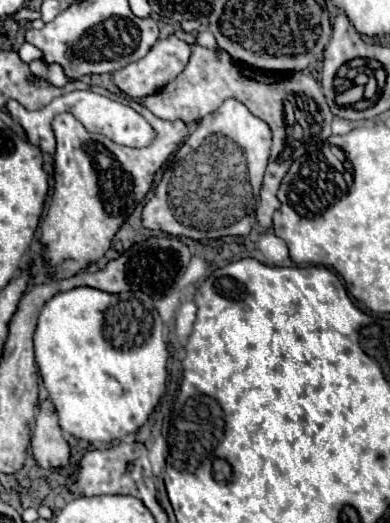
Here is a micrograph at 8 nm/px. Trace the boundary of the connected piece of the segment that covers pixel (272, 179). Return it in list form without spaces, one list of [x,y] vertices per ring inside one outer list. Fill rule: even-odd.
[[[194,46],[190,62],[180,72],[180,76],[176,76],[170,84],[166,84],[164,90],[156,92],[154,96],[142,98],[142,104],[162,120],[184,120],[186,124],[190,124],[214,112],[226,98],[240,100],[254,116],[262,118],[272,128],[274,144],[272,144],[272,154],[266,168],[264,184],[262,184],[264,192],[278,190],[290,164],[306,152],[308,144],[312,146],[316,142],[324,142],[330,136],[332,112],[326,104],[320,84],[308,72],[294,72],[292,76],[264,76],[260,72],[254,72],[246,66],[236,64],[234,60],[230,60],[228,54],[222,54],[218,58],[216,52],[204,46]],[[288,96],[290,98],[298,96],[298,122],[292,126],[288,126],[288,120],[286,120]],[[288,128],[290,128],[290,146],[286,142]]]

